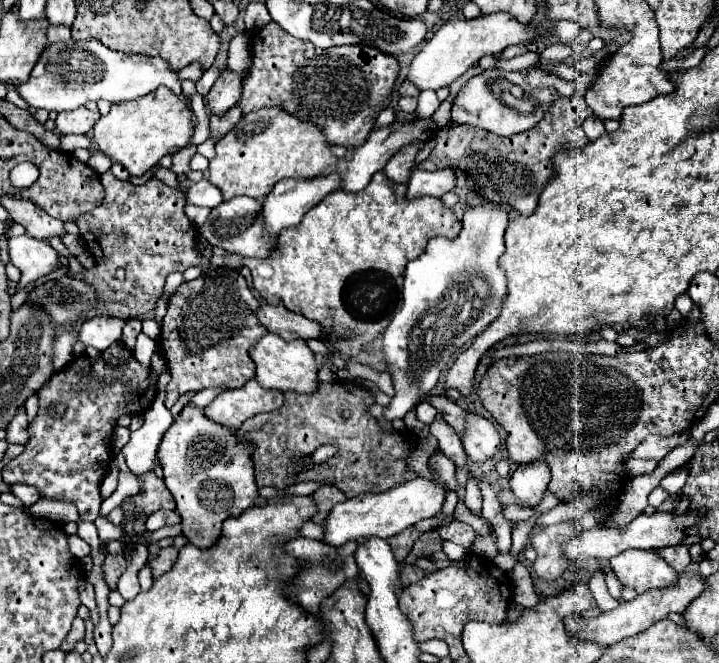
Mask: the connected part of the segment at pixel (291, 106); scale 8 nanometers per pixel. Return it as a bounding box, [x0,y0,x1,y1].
[238,22,398,146]

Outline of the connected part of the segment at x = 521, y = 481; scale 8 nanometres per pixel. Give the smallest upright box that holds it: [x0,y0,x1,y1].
[510,462,550,508]

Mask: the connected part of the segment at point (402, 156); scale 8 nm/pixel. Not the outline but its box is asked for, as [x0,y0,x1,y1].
[382,146,420,182]

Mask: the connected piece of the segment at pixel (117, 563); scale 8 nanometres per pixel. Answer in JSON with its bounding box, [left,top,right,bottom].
[102,554,126,590]

